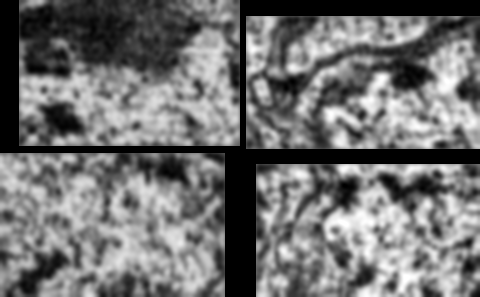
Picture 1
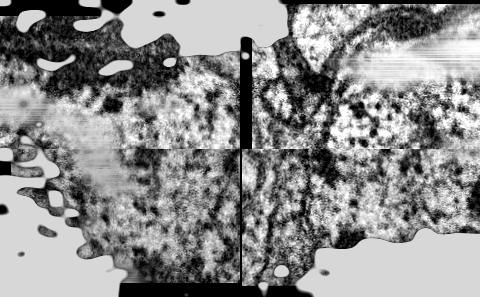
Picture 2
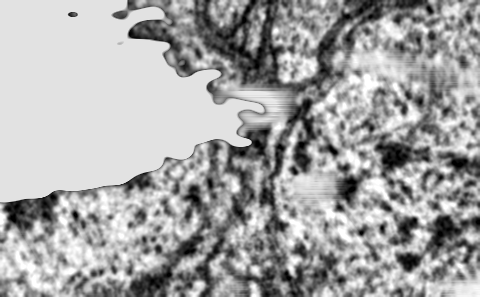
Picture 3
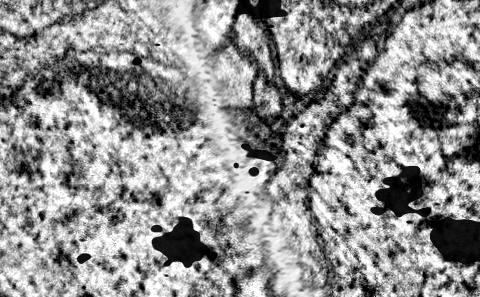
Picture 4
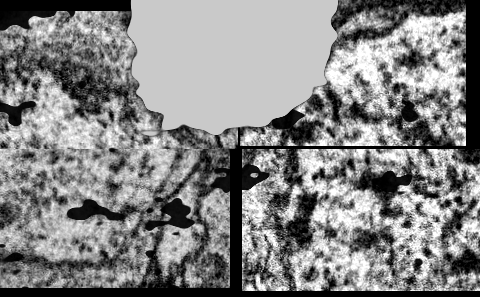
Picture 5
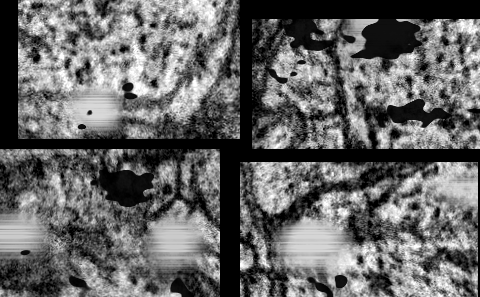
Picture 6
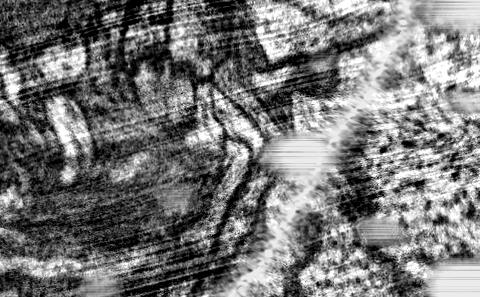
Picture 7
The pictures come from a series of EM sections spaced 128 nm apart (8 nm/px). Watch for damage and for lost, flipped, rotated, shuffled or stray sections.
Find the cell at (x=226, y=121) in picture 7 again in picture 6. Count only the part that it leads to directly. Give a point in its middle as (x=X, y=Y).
(x=204, y=233)

